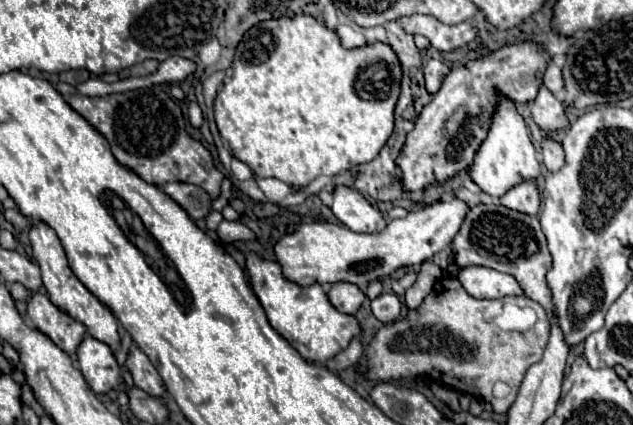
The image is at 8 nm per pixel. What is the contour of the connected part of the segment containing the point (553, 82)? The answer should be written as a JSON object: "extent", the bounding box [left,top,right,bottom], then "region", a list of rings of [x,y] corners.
{"extent":[543,61,565,101],"region":[[[551,61],[545,69],[545,75],[543,75],[543,85],[559,99],[563,101],[565,99],[565,87],[563,87],[563,77],[561,77],[561,69]]]}

